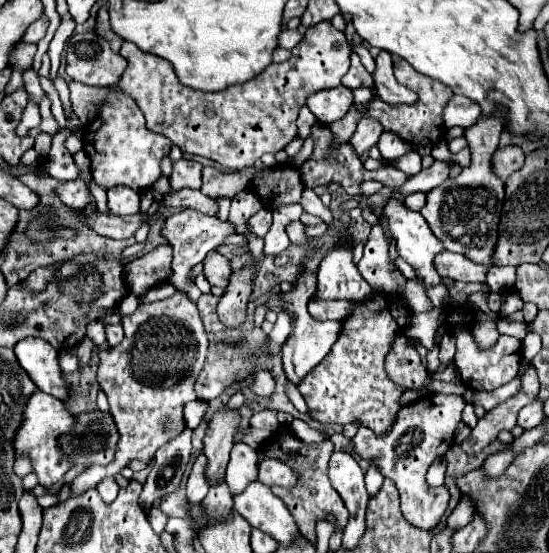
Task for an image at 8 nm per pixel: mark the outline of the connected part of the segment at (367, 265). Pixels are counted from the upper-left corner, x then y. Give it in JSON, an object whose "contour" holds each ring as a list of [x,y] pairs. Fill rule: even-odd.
{"contour":[[[373,211],[379,223],[371,229],[371,235],[365,243],[365,251],[361,261],[357,263],[363,279],[379,291],[401,293],[405,289],[407,279],[397,269],[395,261],[389,257],[389,239],[385,239],[385,231],[381,227],[381,213]]]}

